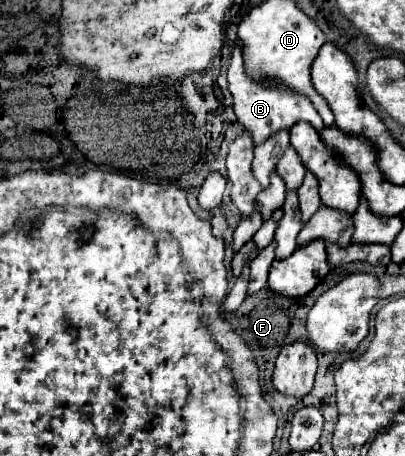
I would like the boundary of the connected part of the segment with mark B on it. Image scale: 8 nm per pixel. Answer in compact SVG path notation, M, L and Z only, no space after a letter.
M240 44L232 52L232 62L228 68L228 90L234 96L234 114L238 118L238 124L246 132L252 134L254 146L266 142L274 132L290 130L296 122L308 122L318 132L322 132L322 128L324 128L320 114L314 110L312 102L308 102L308 98L304 98L302 94L290 94L290 90L284 90L284 88L268 88L268 86L254 82L252 78L248 78L244 74Z

